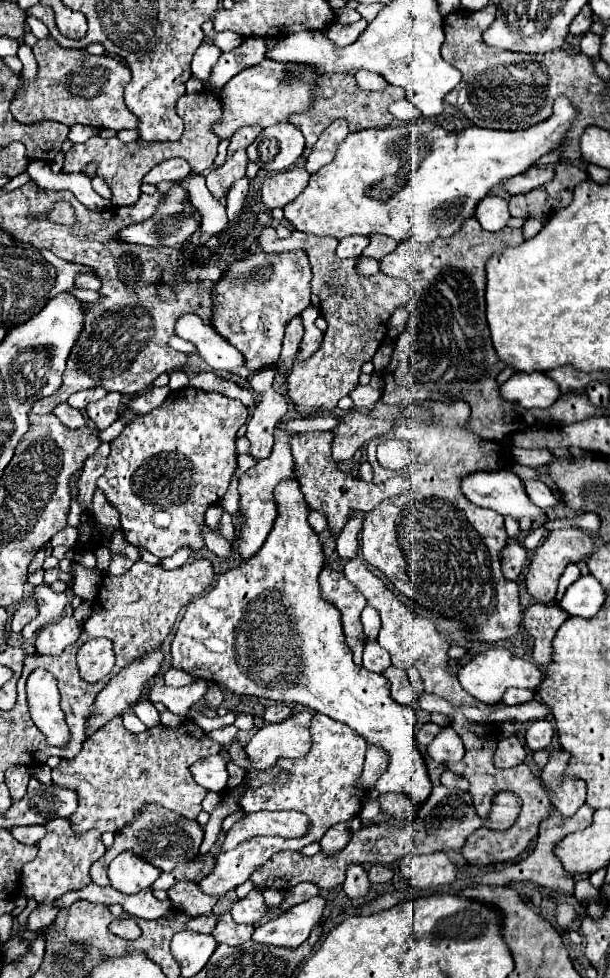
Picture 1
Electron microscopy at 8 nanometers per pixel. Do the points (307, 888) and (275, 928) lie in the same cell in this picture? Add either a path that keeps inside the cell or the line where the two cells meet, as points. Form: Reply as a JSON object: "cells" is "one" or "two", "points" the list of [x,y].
{"cells":"two","points":[[278,913],[289,911],[292,907],[320,894]]}

